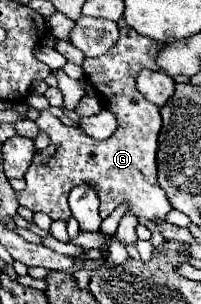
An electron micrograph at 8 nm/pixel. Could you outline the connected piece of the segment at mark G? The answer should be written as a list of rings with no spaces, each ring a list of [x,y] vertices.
[[[132,28],[120,30],[118,44],[100,58],[84,60],[84,74],[88,82],[96,88],[104,106],[118,116],[118,130],[108,140],[92,140],[78,126],[68,128],[58,118],[42,110],[36,118],[42,132],[50,136],[50,146],[36,152],[32,166],[28,168],[24,180],[26,190],[16,192],[20,206],[30,208],[32,212],[44,212],[52,220],[68,220],[72,212],[68,208],[68,194],[74,186],[88,184],[96,190],[100,198],[100,216],[106,218],[120,204],[128,204],[128,214],[136,218],[146,218],[148,222],[166,222],[166,214],[172,210],[172,204],[166,198],[166,192],[158,184],[156,168],[156,150],[158,150],[158,132],[160,132],[160,108],[146,102],[136,90],[136,76],[140,70],[150,68],[158,70],[154,56],[162,48],[162,42],[140,36]]]

